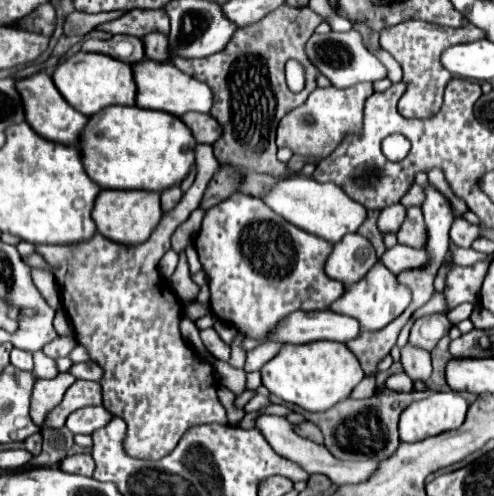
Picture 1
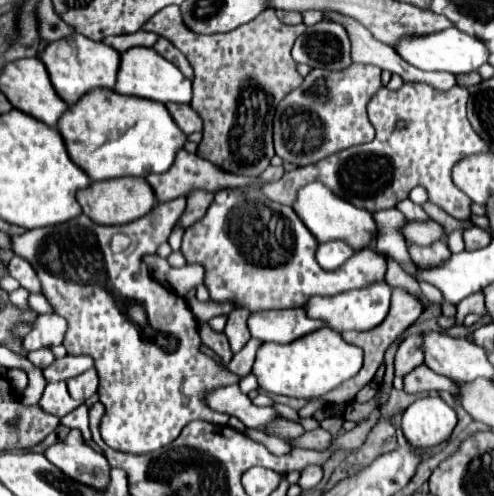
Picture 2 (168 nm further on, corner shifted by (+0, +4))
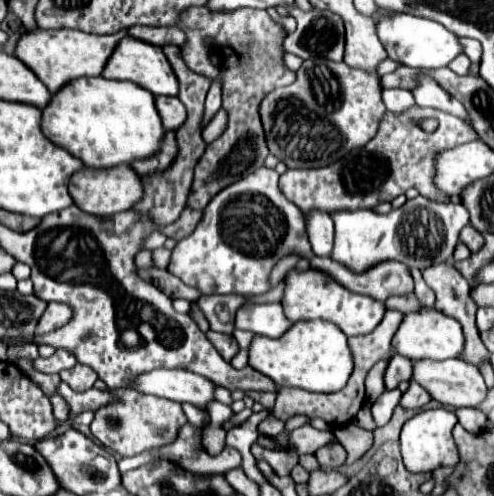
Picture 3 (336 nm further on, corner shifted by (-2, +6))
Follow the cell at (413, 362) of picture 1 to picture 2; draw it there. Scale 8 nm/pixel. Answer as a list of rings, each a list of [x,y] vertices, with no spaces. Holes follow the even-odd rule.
[[[420,364],[412,372],[408,372],[408,376],[404,376],[404,390],[406,392],[440,390],[440,392],[450,392],[450,394],[456,396],[460,392],[460,386],[456,386],[446,376],[440,376],[440,374],[432,372],[426,364]]]

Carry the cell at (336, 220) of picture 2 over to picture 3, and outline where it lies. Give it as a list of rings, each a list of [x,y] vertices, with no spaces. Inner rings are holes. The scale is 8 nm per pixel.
[[[426,196],[406,200],[404,208],[396,208],[388,214],[376,214],[372,210],[354,210],[354,212],[334,212],[336,224],[332,260],[350,266],[356,274],[376,266],[384,260],[398,260],[408,268],[424,270],[436,262],[446,262],[452,258],[452,252],[458,244],[460,230],[468,224],[468,210],[460,202],[434,202]],[[418,216],[418,230],[416,226]],[[404,220],[404,232],[402,232]]]

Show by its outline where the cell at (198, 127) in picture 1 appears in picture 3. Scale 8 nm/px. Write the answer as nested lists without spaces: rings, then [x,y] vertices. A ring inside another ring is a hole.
[[[156,96],[154,98],[156,110],[162,118],[162,126],[166,130],[178,130],[184,120],[186,120],[186,108],[178,98],[168,98],[168,96]]]

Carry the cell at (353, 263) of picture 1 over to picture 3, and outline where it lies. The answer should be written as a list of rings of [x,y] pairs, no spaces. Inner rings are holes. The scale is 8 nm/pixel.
[[[310,210],[304,214],[304,218],[312,252],[316,256],[330,256],[334,246],[334,222],[330,214],[326,214],[324,210]]]

